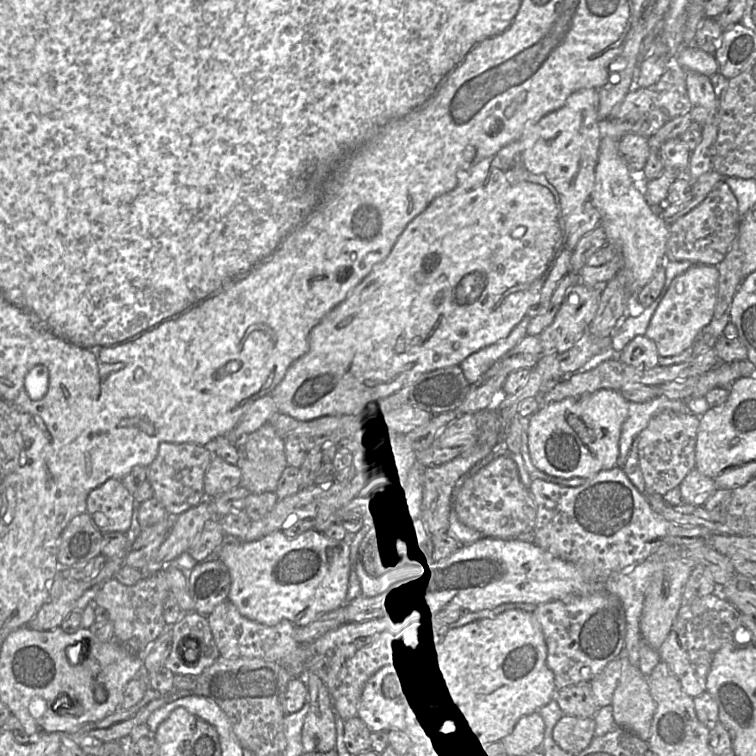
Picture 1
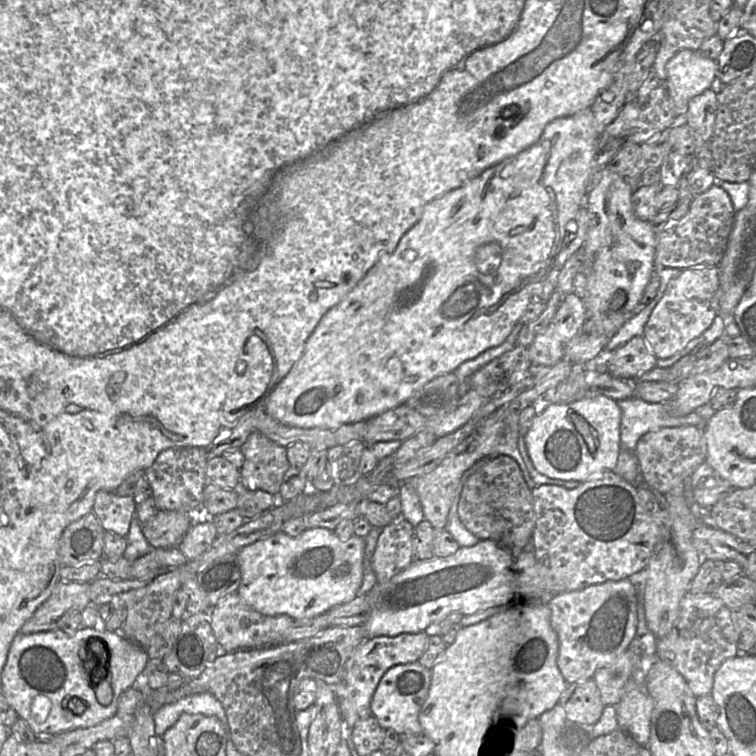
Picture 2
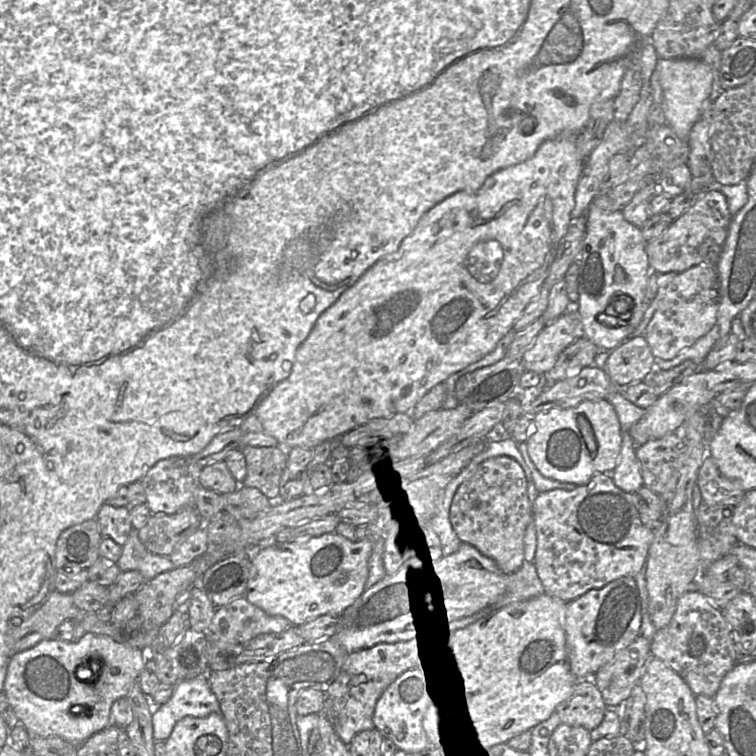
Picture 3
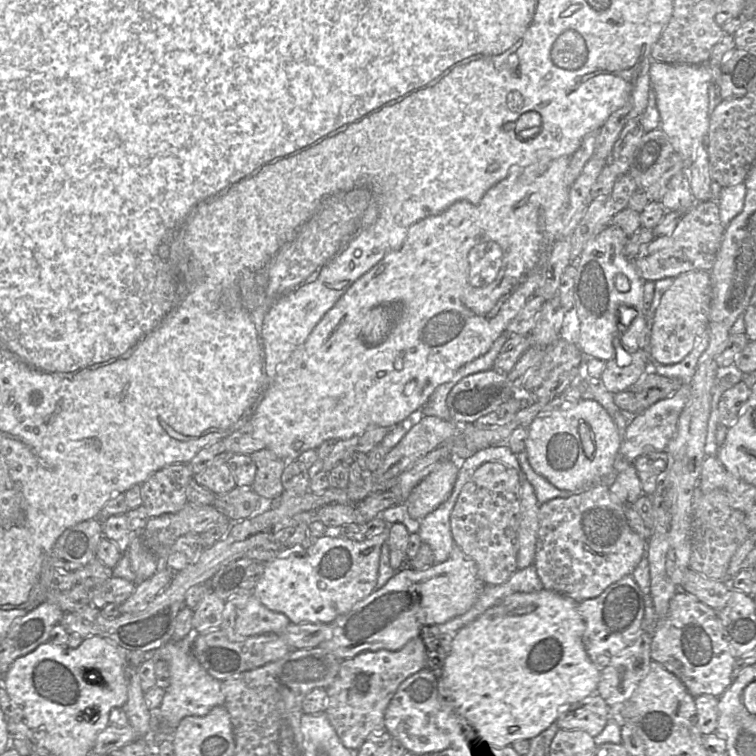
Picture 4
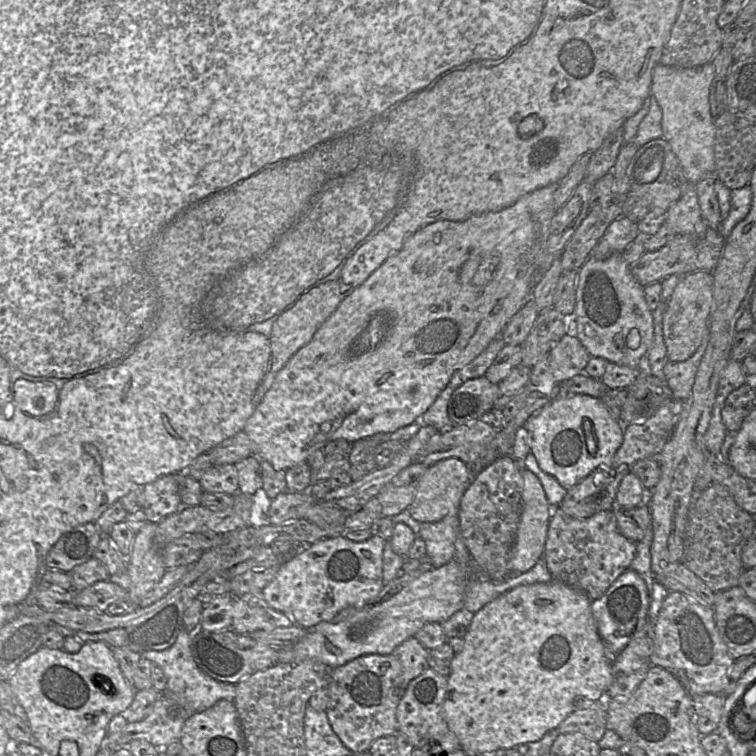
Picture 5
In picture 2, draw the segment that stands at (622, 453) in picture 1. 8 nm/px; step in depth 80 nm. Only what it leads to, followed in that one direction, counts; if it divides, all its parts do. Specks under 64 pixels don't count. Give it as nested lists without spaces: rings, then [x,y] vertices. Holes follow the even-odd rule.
[[[636,397],[617,401],[621,410],[621,448],[635,451],[638,440],[662,427],[697,426],[705,422],[695,411],[685,416],[674,415],[668,403],[649,403]]]

